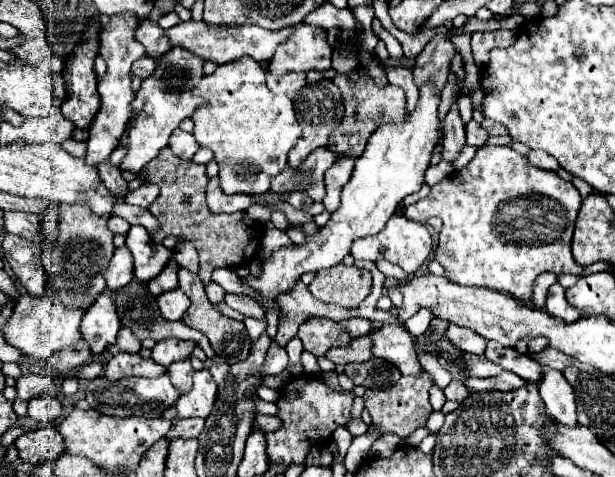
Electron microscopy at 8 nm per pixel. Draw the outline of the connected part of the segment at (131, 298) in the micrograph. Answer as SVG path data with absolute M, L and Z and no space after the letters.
M132 280L128 286L124 286L124 288L120 288L120 290L114 290L112 294L116 294L116 310L120 310L120 322L122 322L122 326L128 326L128 328L136 330L136 336L138 336L140 340L144 340L144 338L154 338L156 342L158 342L158 340L164 340L164 338L196 340L198 346L206 352L208 358L214 358L214 356L216 356L216 352L212 350L208 338L206 338L202 332L196 332L194 328L186 326L182 320L178 320L178 322L168 322L168 320L164 320L164 318L160 316L158 306L156 306L154 298L150 298L148 286L146 286L144 282Z

